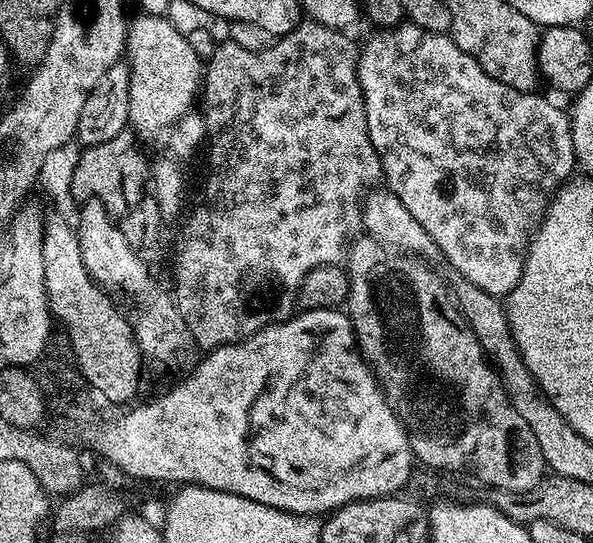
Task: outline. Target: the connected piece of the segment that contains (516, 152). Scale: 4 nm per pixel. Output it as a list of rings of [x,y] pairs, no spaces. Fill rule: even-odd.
[[[401,23],[395,28],[381,28],[373,33],[373,37],[360,49],[360,61],[356,65],[356,70],[364,96],[368,134],[380,157],[382,177],[387,188],[405,204],[410,214],[414,215],[422,227],[430,233],[443,260],[448,260],[460,272],[458,274],[463,280],[476,284],[491,296],[499,299],[507,298],[522,275],[528,243],[532,240],[532,234],[535,233],[540,222],[544,220],[548,202],[573,176],[577,168],[569,114],[565,110],[563,113],[554,102],[539,97],[539,92],[523,93],[486,75],[486,71],[482,71],[477,61],[470,55],[466,55],[466,51],[462,51],[462,47],[458,47],[448,33],[431,33],[411,23]]]

